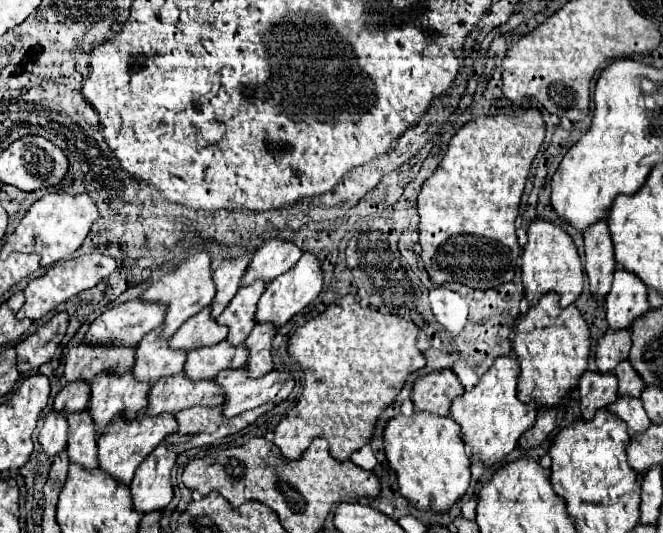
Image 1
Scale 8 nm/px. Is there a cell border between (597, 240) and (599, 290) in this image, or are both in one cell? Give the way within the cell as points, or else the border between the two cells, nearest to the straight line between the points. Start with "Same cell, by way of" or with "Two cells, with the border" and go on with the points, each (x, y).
Same cell, by way of (595, 289)

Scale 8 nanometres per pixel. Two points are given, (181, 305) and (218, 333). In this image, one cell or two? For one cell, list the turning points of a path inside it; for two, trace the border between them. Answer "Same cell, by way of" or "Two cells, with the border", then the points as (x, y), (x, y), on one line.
Two cells, with the border (169, 340), (187, 319), (197, 315), (201, 309), (211, 306)

